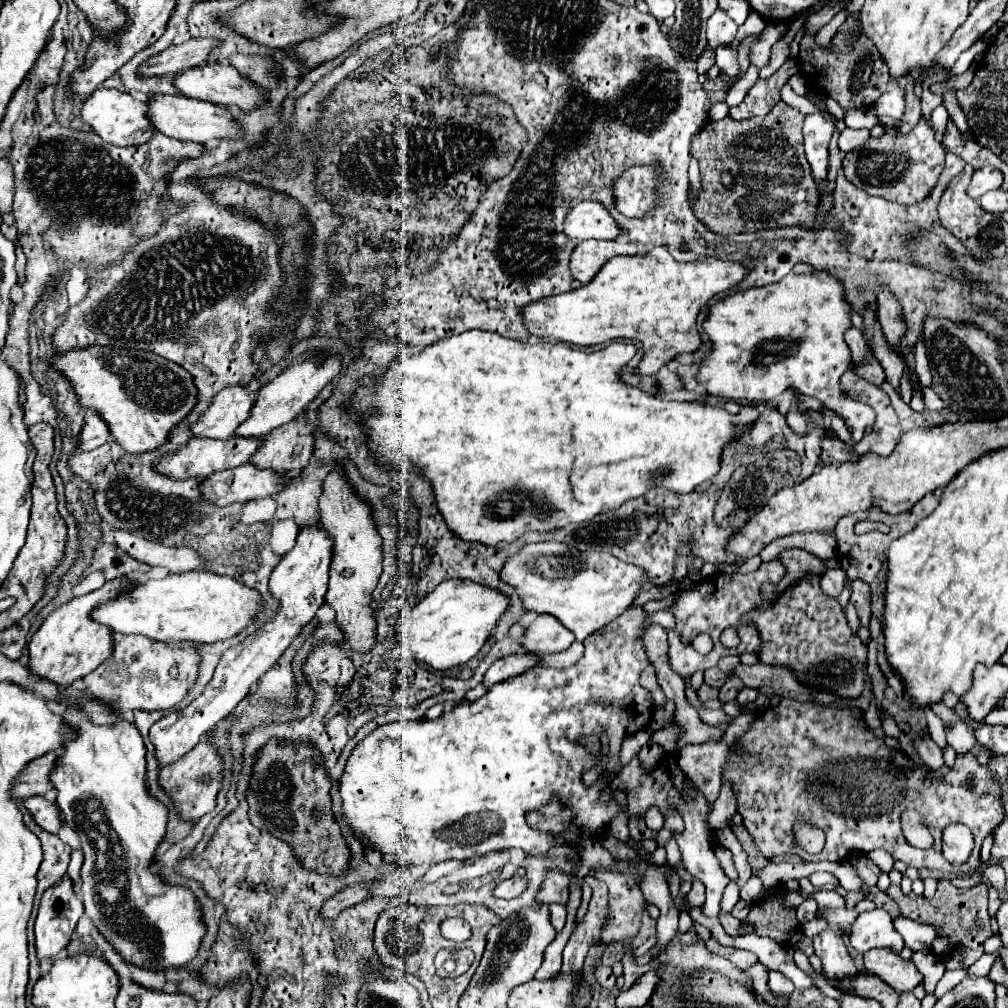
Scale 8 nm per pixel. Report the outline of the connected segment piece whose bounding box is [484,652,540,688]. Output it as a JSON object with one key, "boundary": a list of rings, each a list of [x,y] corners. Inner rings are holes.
{"boundary":[[[516,652],[516,654],[510,654],[510,656],[504,656],[500,660],[496,660],[486,676],[484,676],[484,686],[486,688],[492,688],[496,682],[502,682],[502,680],[508,680],[512,676],[518,676],[530,668],[534,668],[538,664],[540,656],[536,654],[530,654],[530,652]]]}

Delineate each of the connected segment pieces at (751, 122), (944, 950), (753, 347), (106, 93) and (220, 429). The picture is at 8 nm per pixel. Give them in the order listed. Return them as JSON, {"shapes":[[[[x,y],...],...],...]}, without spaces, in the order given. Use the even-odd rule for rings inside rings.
{"shapes":[[[[778,102],[770,114],[766,116],[754,116],[746,120],[732,120],[730,116],[708,122],[698,134],[698,140],[692,140],[692,158],[698,160],[700,166],[700,178],[702,186],[698,188],[698,194],[694,202],[690,204],[694,216],[706,224],[712,232],[718,232],[722,236],[730,236],[734,232],[742,230],[758,230],[758,228],[778,228],[778,226],[792,226],[802,224],[810,226],[810,218],[814,218],[816,212],[816,184],[810,172],[810,164],[804,154],[802,144],[802,124],[804,114],[796,108],[788,106],[786,102]],[[722,174],[732,174],[734,186],[726,188],[722,184]]],[[[942,878],[942,880],[938,880],[938,890],[936,890],[936,896],[932,900],[926,900],[924,896],[916,896],[916,894],[902,894],[900,886],[890,886],[886,894],[890,894],[898,902],[898,906],[906,918],[916,920],[916,922],[934,924],[938,928],[938,938],[932,944],[934,954],[948,956],[948,954],[952,954],[952,950],[956,946],[958,952],[964,954],[966,968],[970,964],[974,964],[984,954],[982,944],[986,938],[992,936],[986,884],[976,884],[972,888],[960,890],[950,880]]],[[[812,270],[808,274],[790,272],[780,282],[724,296],[710,308],[710,314],[704,322],[704,330],[714,348],[700,366],[698,382],[708,388],[710,396],[750,402],[770,400],[792,386],[802,394],[818,398],[824,406],[836,410],[844,420],[848,420],[846,424],[852,432],[852,440],[858,442],[864,436],[864,430],[873,425],[876,415],[869,405],[844,396],[838,386],[840,376],[850,364],[848,346],[844,342],[844,332],[852,326],[850,312],[852,306],[844,298],[844,282],[824,270]]],[[[106,88],[94,90],[82,106],[82,120],[86,124],[90,124],[92,130],[102,140],[116,144],[116,146],[146,144],[156,132],[156,128],[152,126],[150,116],[148,116],[148,104],[140,102],[140,100],[132,98],[128,92],[120,92],[120,90],[106,90]]],[[[236,384],[220,390],[212,406],[202,414],[202,418],[190,426],[194,436],[208,438],[232,438],[236,428],[250,418],[250,412],[256,404],[256,394],[250,392],[250,386]]]]}

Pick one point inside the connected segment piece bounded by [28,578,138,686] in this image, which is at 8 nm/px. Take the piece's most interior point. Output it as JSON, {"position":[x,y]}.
{"position":[69,644]}

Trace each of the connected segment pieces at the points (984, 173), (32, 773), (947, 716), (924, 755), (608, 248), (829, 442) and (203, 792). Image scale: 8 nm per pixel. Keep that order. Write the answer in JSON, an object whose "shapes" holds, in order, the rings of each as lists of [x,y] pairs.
{"shapes":[[[[984,166],[984,168],[974,172],[972,182],[968,186],[968,196],[978,200],[986,192],[1000,188],[1000,184],[1002,184],[1002,172],[998,168],[994,168],[994,166]]],[[[48,754],[48,756],[40,756],[36,758],[36,762],[28,764],[28,768],[22,772],[20,780],[16,780],[16,790],[14,796],[18,800],[24,800],[28,796],[36,796],[36,794],[46,794],[46,792],[54,792],[56,788],[50,782],[50,776],[56,768],[58,756],[56,754]]],[[[940,702],[940,704],[934,704],[932,710],[944,720],[944,724],[954,724],[954,722],[958,722],[958,716],[954,714],[954,710],[948,708],[948,706],[944,706],[942,702]]],[[[926,732],[926,736],[922,740],[914,740],[912,742],[914,750],[918,752],[918,756],[922,758],[922,762],[926,762],[930,768],[942,768],[944,766],[944,758],[942,758],[942,750],[940,746],[932,740],[932,736]]],[[[586,240],[580,242],[572,252],[572,274],[578,282],[588,284],[600,272],[600,268],[614,256],[632,256],[640,254],[638,246],[632,242],[618,242],[618,240]]],[[[824,438],[822,442],[822,462],[824,464],[840,464],[840,462],[846,462],[848,458],[856,458],[850,448],[842,446],[842,442],[838,440],[832,440],[832,438]]],[[[202,738],[180,760],[176,760],[160,770],[160,784],[168,790],[170,798],[176,804],[176,810],[182,814],[182,818],[188,818],[188,820],[198,820],[204,814],[214,810],[216,796],[222,788],[222,780],[224,780],[224,762],[218,752],[218,744],[212,740],[206,740],[206,738]]]]}

